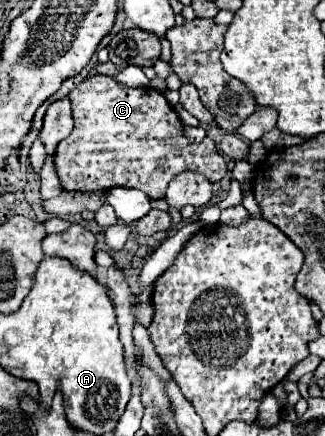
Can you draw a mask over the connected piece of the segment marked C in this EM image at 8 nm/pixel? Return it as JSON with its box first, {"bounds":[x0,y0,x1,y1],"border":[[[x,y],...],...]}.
{"bounds":[55,76,227,200],"border":[[[91,76],[75,86],[69,94],[71,114],[75,120],[73,132],[59,142],[55,150],[55,170],[61,180],[63,190],[71,192],[103,192],[115,186],[137,188],[145,192],[151,200],[165,198],[167,184],[181,172],[193,170],[209,178],[209,182],[219,182],[227,174],[227,164],[219,154],[215,142],[205,138],[201,142],[191,142],[183,134],[183,122],[179,120],[173,106],[165,96],[153,88],[129,88],[119,84],[111,76]]]}

